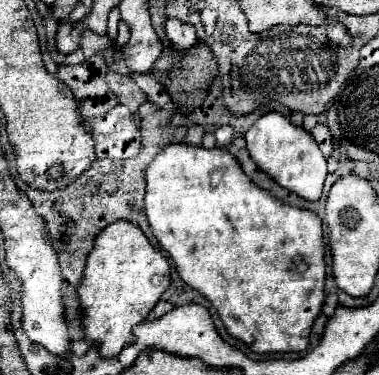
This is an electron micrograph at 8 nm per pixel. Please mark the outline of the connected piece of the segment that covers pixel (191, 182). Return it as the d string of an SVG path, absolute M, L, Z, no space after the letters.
M170 144L160 152L154 162L146 168L146 198L144 208L150 222L150 228L154 232L154 238L158 244L166 250L166 254L174 260L174 266L178 270L178 276L194 290L198 290L218 312L222 318L228 334L236 340L242 340L252 352L256 354L268 354L268 352L300 352L306 350L310 344L310 330L318 314L322 312L326 294L326 260L324 260L324 240L322 240L322 220L314 212L306 212L296 206L288 206L280 200L276 200L268 190L258 188L240 168L238 160L220 148L206 150L202 146L188 146L188 144Z

